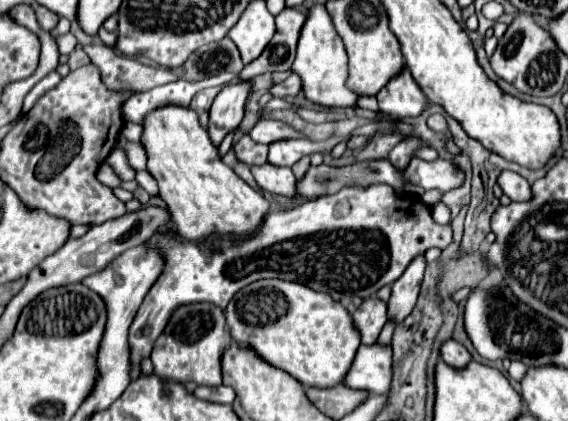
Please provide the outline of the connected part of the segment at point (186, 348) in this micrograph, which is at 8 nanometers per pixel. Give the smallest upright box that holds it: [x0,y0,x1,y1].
[152,302,232,386]

